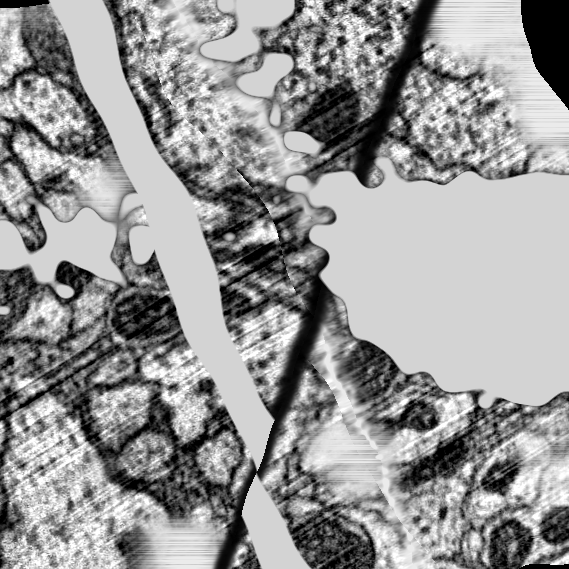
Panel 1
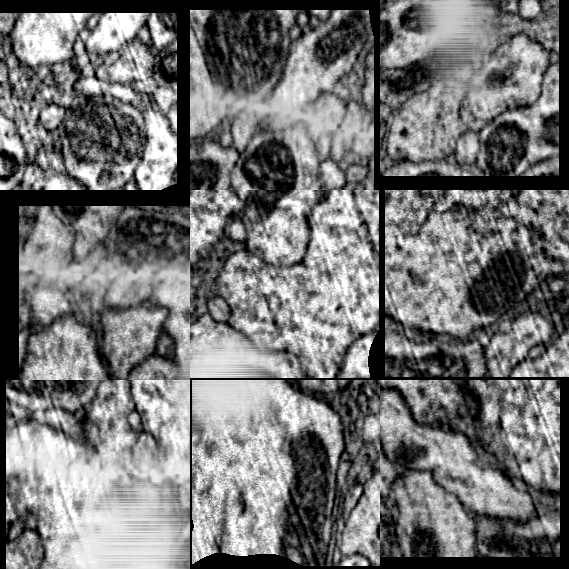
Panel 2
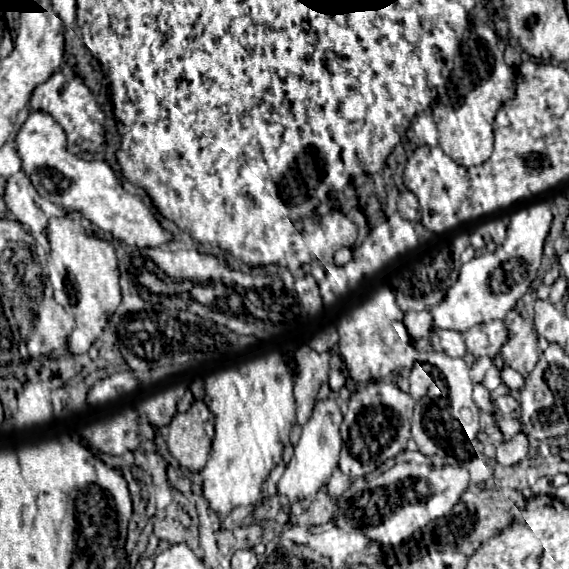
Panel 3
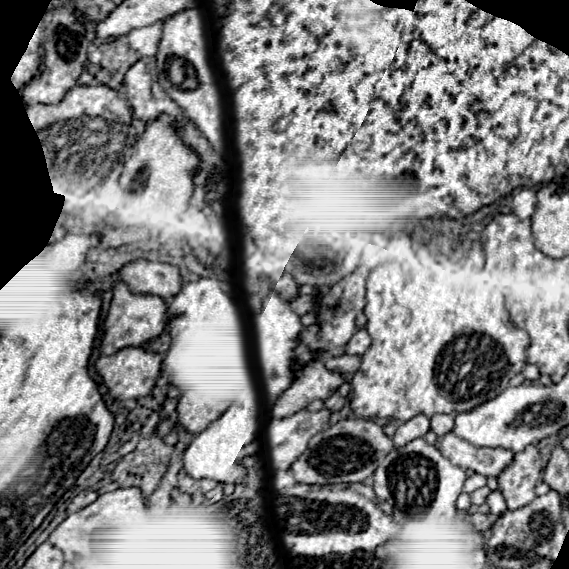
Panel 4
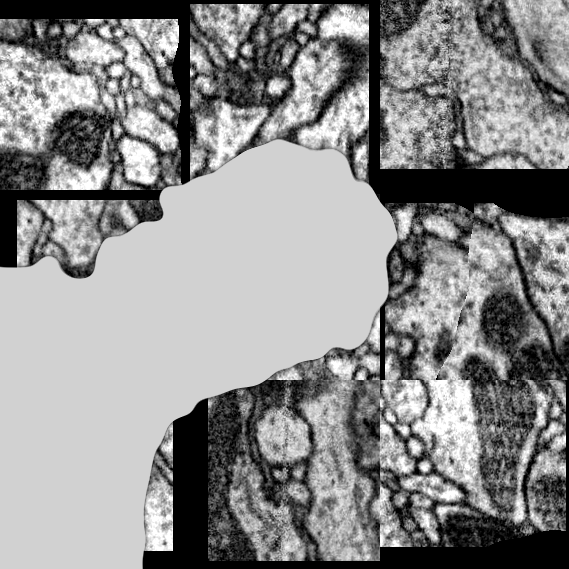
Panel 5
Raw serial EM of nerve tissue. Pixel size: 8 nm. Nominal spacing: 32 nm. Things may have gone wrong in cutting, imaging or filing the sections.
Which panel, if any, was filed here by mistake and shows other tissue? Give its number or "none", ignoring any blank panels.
5

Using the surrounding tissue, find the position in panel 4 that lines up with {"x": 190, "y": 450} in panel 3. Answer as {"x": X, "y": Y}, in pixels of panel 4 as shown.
{"x": 195, "y": 415}

